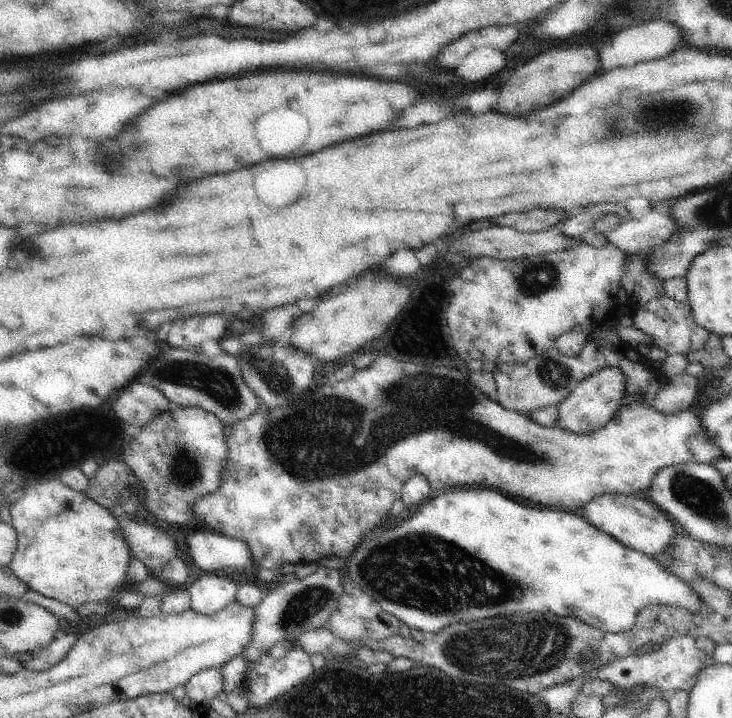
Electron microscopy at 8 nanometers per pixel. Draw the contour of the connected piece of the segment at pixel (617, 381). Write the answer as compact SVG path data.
M602 368L598 372L591 374L586 377L564 400L558 405L558 414L560 414L560 418L558 418L557 425L560 428L564 428L566 432L576 432L576 433L588 433L595 431L596 429L602 428L605 424L608 424L609 420L612 420L612 417L619 412L620 404L622 398L626 396L626 378L624 378L624 372L622 372L621 368Z

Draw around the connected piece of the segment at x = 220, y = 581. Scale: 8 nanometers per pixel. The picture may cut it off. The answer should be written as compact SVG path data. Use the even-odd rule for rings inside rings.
M206 573L191 582L186 589L194 612L213 615L236 601L238 587L227 577Z

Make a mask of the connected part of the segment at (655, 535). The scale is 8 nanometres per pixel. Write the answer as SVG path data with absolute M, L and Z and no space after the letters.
M603 494L590 500L577 513L598 530L619 540L624 546L629 546L651 557L668 550L672 544L672 538L680 530L677 526L674 528L673 522L668 520L666 514L643 495Z

